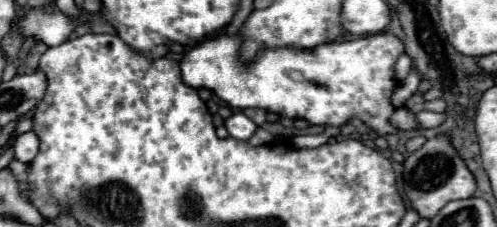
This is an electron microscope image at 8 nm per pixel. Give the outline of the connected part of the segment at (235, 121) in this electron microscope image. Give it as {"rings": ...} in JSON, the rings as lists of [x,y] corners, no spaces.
{"rings":[[[243,113],[231,115],[231,117],[225,121],[225,127],[227,127],[227,131],[229,131],[231,137],[241,139],[241,141],[247,141],[247,139],[255,133],[255,129],[257,129],[257,125],[255,125],[249,117],[245,117]]]}

